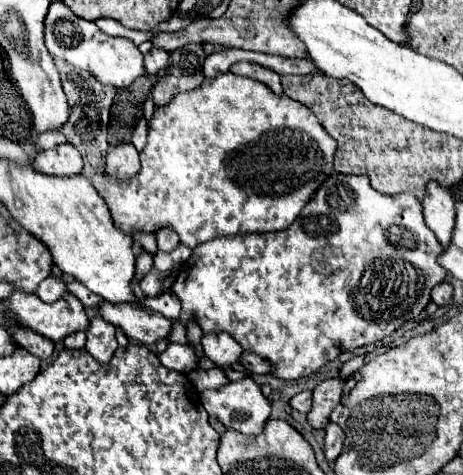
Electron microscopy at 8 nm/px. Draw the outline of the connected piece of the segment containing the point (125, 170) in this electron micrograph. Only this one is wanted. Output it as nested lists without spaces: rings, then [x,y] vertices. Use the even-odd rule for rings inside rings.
[[[116,144],[108,148],[106,154],[106,172],[120,180],[134,176],[140,170],[138,150],[132,144]]]

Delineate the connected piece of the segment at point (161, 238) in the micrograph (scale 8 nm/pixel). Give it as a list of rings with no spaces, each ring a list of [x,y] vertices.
[[[164,230],[164,232],[160,232],[158,236],[156,236],[156,240],[158,240],[158,248],[162,250],[162,252],[172,252],[176,246],[178,246],[178,236],[172,232],[172,230]]]

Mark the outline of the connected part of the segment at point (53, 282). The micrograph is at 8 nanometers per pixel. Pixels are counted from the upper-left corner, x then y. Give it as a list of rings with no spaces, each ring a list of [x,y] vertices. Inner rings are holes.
[[[48,276],[40,286],[38,286],[38,296],[44,300],[44,302],[52,302],[52,300],[60,300],[60,298],[64,298],[64,294],[68,292],[68,288],[66,288],[66,284],[60,280],[60,278],[56,278],[56,276]]]

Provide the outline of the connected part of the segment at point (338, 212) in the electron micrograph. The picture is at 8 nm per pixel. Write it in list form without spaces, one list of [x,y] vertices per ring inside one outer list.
[[[332,174],[320,188],[316,190],[316,196],[302,208],[300,216],[292,222],[292,226],[280,230],[280,232],[256,232],[248,236],[224,236],[214,238],[210,242],[200,244],[196,250],[192,250],[192,256],[186,264],[182,264],[176,282],[172,284],[174,294],[178,296],[182,310],[180,310],[180,324],[186,326],[188,322],[196,322],[204,334],[220,334],[228,332],[246,352],[254,352],[266,360],[270,360],[276,368],[278,378],[284,380],[296,380],[302,376],[308,376],[316,372],[320,366],[336,360],[344,352],[352,352],[364,344],[372,344],[382,340],[384,336],[398,330],[404,322],[416,318],[426,304],[430,302],[430,290],[440,284],[446,276],[446,270],[436,264],[436,256],[442,252],[442,244],[436,240],[432,230],[422,220],[422,206],[416,196],[412,194],[394,194],[386,196],[376,192],[366,176],[348,176],[348,174]]]

